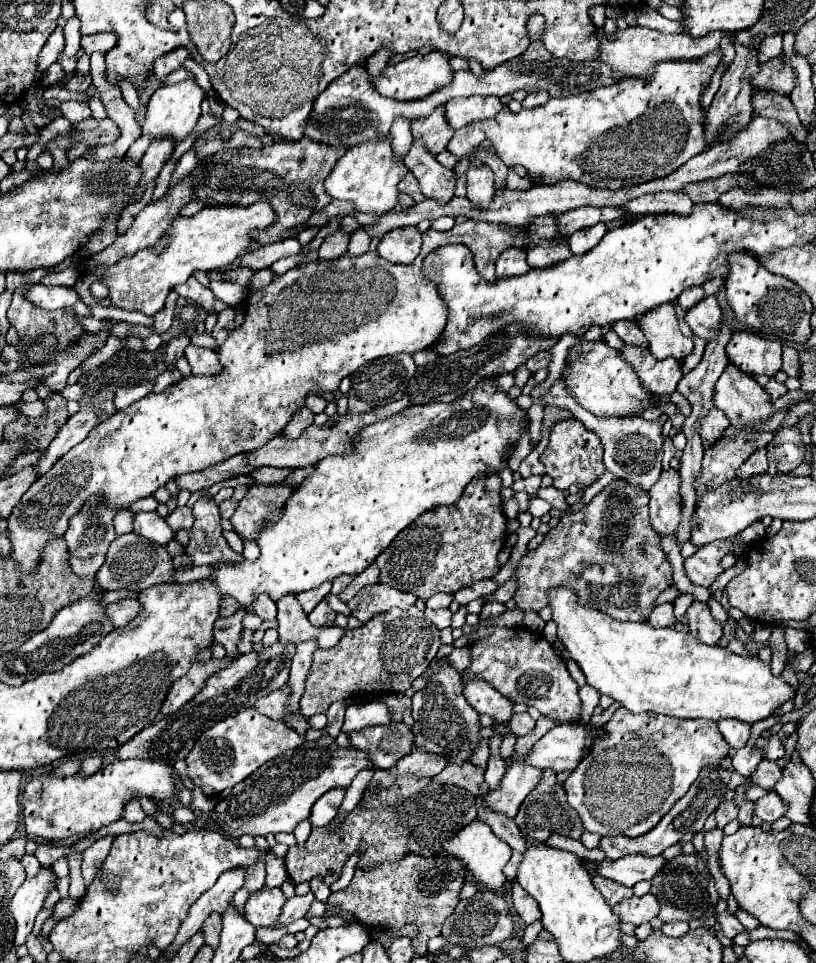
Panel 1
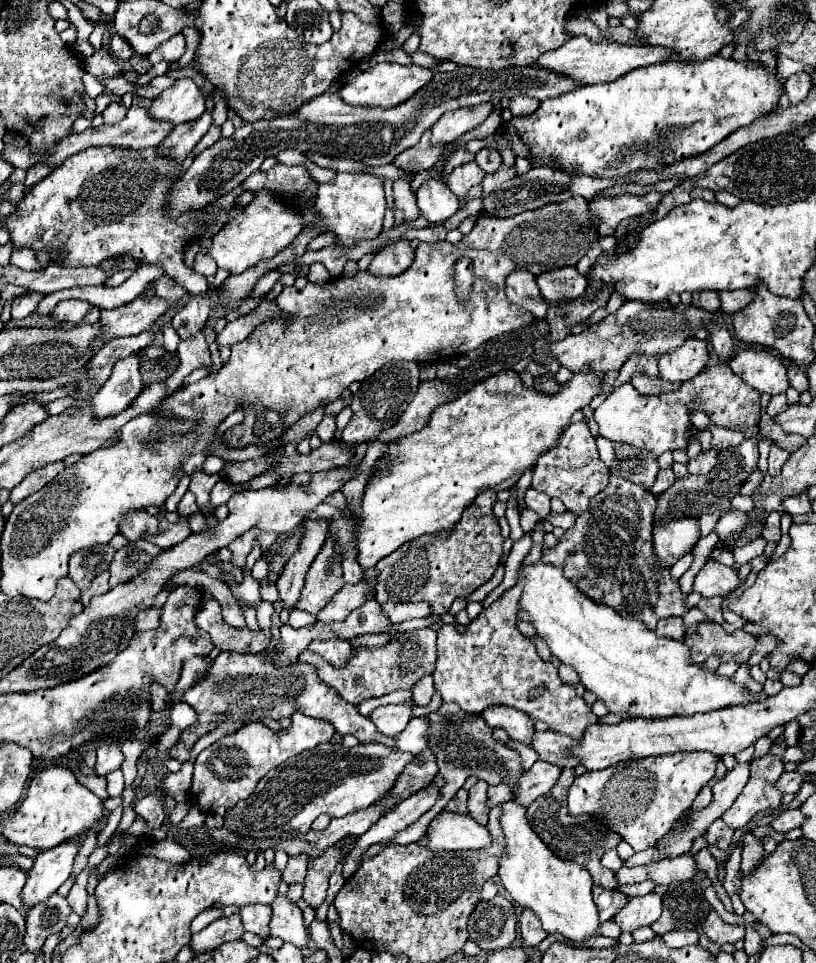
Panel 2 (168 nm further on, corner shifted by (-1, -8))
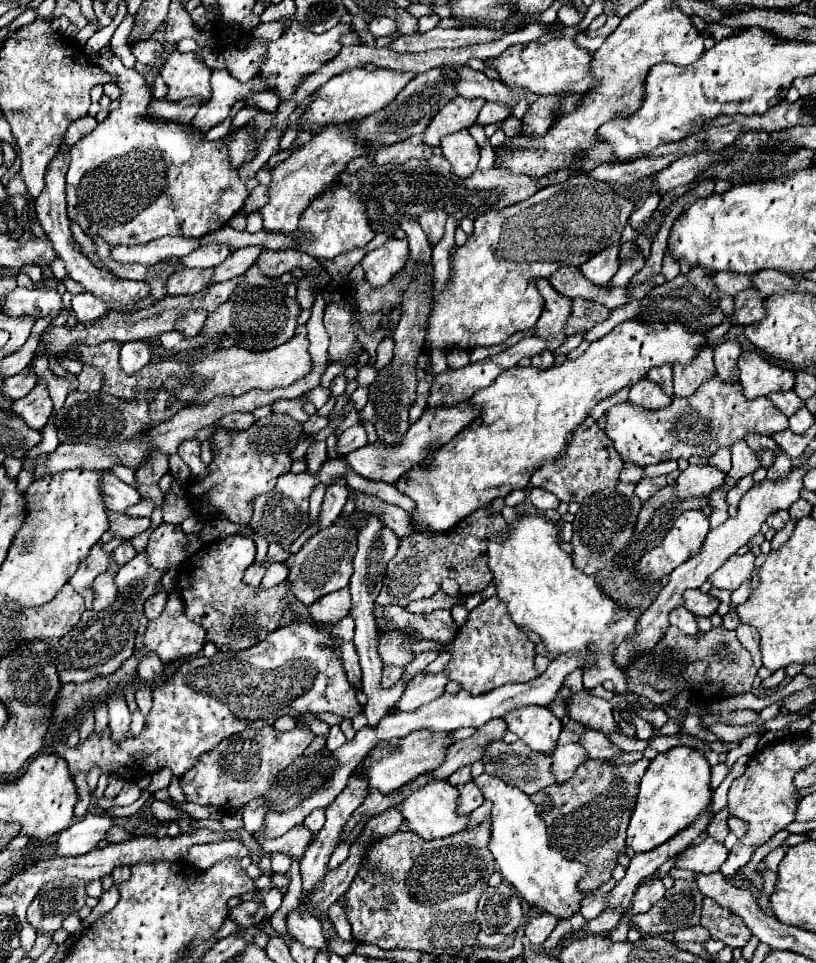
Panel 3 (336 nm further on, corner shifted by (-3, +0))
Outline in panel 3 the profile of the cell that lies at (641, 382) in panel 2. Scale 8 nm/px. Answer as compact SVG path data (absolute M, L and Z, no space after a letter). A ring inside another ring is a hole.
M642 379L638 381L632 389L630 389L630 395L628 395L628 401L636 407L642 407L642 409L650 409L650 411L656 411L656 409L664 409L670 405L670 397L666 397L666 393L652 381L648 379Z

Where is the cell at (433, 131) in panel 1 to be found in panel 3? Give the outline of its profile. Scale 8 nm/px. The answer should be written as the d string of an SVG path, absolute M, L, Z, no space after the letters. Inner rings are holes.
M423 133L417 134L409 137L406 141L398 141L396 145L388 145L388 149L378 149L374 153L374 165L404 163L406 159L412 159L412 157L418 157L418 159L432 157L432 147L424 145L423 138Z

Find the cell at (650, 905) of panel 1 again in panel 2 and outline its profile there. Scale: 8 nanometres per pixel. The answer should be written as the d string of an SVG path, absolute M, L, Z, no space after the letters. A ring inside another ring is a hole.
M648 893L644 897L634 897L630 903L614 917L622 931L636 931L638 927L652 925L662 913L662 897Z

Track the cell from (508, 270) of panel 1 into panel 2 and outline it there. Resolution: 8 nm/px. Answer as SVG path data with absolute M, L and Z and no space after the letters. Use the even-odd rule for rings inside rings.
M518 269L516 273L510 273L506 277L506 297L512 303L522 305L528 311L536 313L538 319L542 319L546 315L546 311L548 311L548 305L540 297L540 289L536 285L534 275L530 271L526 271L526 269Z

